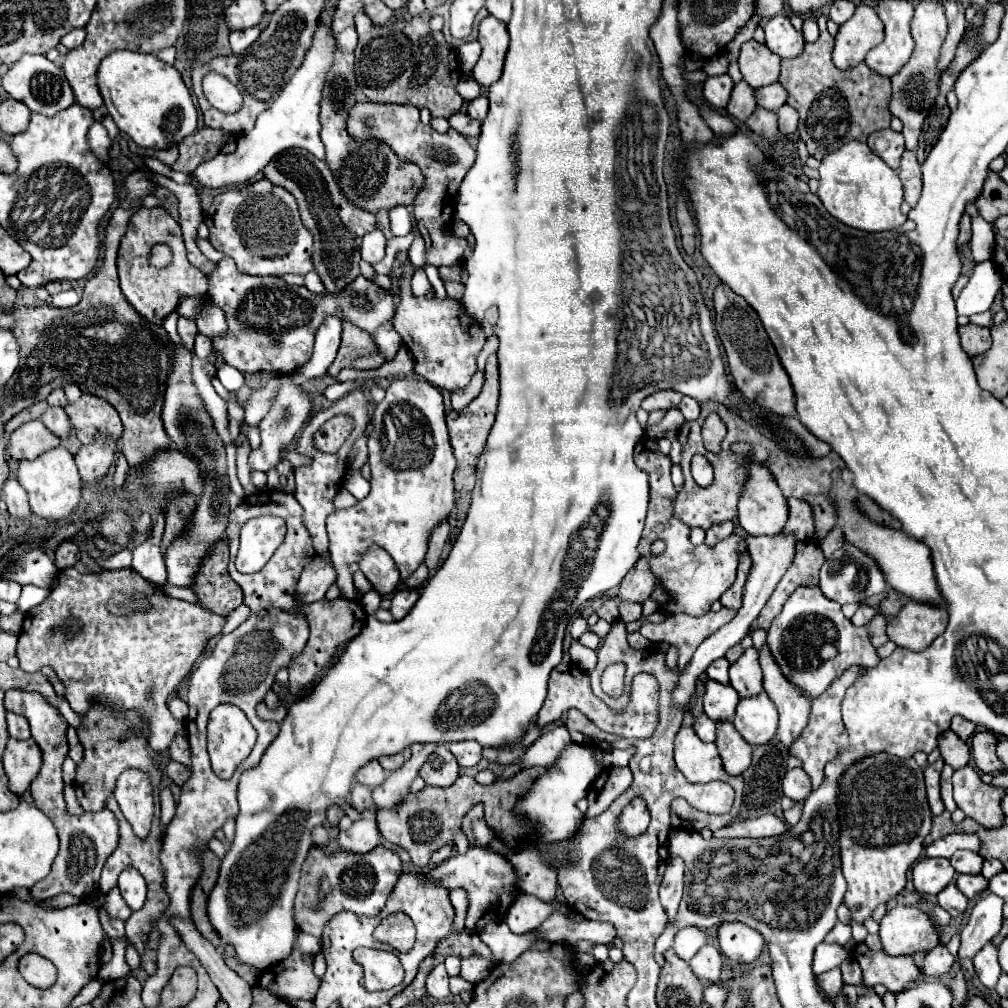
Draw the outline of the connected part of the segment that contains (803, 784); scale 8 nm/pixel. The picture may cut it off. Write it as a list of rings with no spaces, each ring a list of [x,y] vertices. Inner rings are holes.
[[[802,768],[788,770],[784,780],[782,780],[782,788],[784,788],[784,794],[794,802],[804,800],[812,792],[810,780],[808,780],[808,776],[806,776],[806,772]]]

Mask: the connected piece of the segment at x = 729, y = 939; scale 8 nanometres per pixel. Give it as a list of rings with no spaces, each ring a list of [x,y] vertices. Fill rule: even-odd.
[[[724,922],[718,930],[720,950],[738,964],[752,964],[764,950],[764,938],[758,930],[742,922]]]

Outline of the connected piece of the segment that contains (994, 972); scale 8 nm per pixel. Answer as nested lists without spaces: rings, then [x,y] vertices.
[[[988,942],[976,956],[974,956],[974,968],[976,968],[976,974],[980,978],[980,982],[986,986],[986,988],[994,988],[996,982],[998,982],[998,976],[1000,976],[1000,964],[998,964],[998,948]]]

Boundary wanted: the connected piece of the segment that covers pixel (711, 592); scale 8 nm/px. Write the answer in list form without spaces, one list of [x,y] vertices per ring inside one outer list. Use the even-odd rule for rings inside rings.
[[[636,448],[636,454],[634,454],[634,462],[638,468],[642,468],[648,476],[650,476],[650,506],[648,506],[648,518],[646,518],[646,528],[642,532],[642,540],[638,544],[638,552],[642,558],[648,560],[648,566],[652,568],[652,574],[656,576],[658,584],[662,586],[662,590],[670,596],[670,606],[668,606],[668,612],[670,614],[690,614],[690,616],[704,616],[712,602],[716,602],[722,592],[726,592],[734,578],[736,578],[736,568],[738,568],[738,560],[740,560],[740,554],[746,552],[746,544],[744,544],[744,538],[736,536],[736,534],[730,534],[728,538],[720,540],[718,544],[714,546],[706,546],[706,544],[700,544],[700,546],[694,546],[690,542],[690,528],[686,524],[682,524],[676,516],[672,516],[672,502],[668,502],[668,496],[674,496],[674,486],[670,482],[670,458],[664,456],[662,452],[658,450],[648,450],[644,448],[640,454],[638,454],[638,448]],[[654,540],[664,540],[666,544],[666,550],[664,554],[658,554],[658,556],[652,556],[650,554],[650,546]]]

